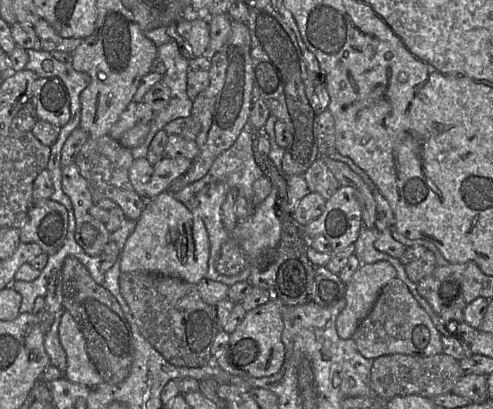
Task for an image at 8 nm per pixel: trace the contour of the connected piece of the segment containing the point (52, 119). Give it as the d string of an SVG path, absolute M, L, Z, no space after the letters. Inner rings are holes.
M58 77L37 78L30 99L36 107L36 119L56 127L70 120L70 98L66 86Z

